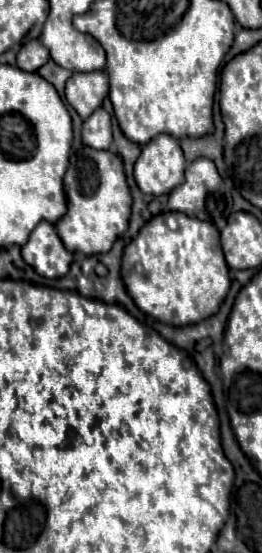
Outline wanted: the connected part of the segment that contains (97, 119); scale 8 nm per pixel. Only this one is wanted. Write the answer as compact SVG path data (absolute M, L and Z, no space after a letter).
M97 108L83 122L83 142L97 150L109 150L111 140L111 116L103 108Z

